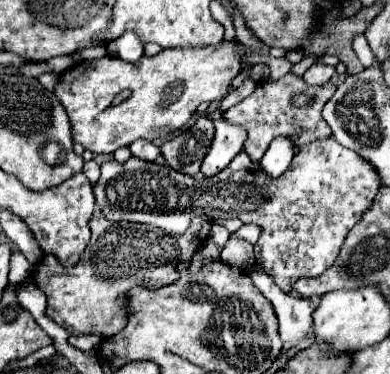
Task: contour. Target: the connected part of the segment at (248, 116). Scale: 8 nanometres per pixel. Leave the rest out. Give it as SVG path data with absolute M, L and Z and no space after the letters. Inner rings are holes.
M287 73L285 77L281 77L275 83L273 81L259 83L259 87L255 89L255 93L251 97L243 99L241 103L237 103L235 107L231 107L229 111L225 111L225 117L231 119L231 121L235 121L235 123L241 123L249 131L249 137L245 141L245 151L249 153L249 157L253 161L259 161L263 157L263 153L267 151L269 143L277 135L289 137L297 147L303 147L303 145L307 145L307 143L311 143L315 139L331 137L331 129L329 129L327 121L323 119L321 109L331 99L333 91L335 91L333 83L325 85L325 87L307 87L301 77L297 77L293 73ZM295 93L313 95L313 101L309 101L305 107L295 107L291 103L291 99L293 99Z

